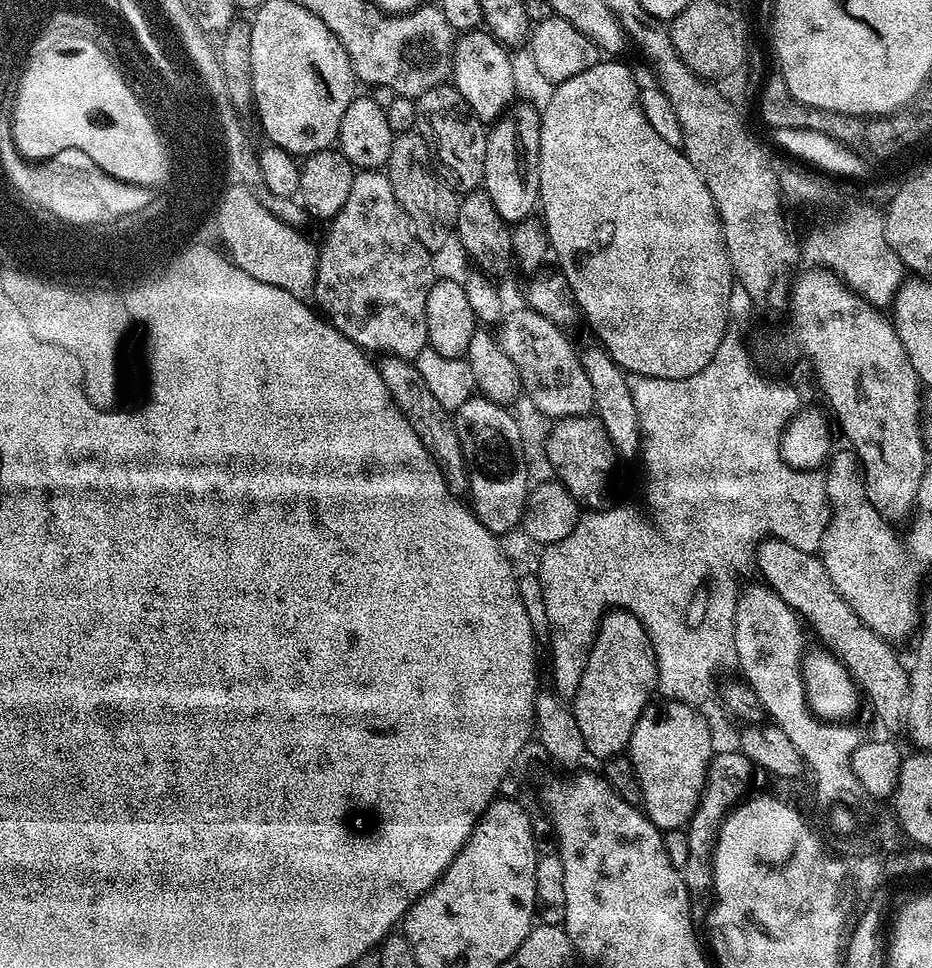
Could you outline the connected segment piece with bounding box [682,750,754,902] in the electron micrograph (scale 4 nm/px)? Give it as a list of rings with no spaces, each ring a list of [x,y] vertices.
[[[739,750],[732,752],[717,751],[713,755],[708,767],[708,781],[704,784],[704,793],[700,799],[700,805],[694,810],[691,820],[686,825],[688,841],[690,842],[690,858],[682,870],[682,875],[688,894],[693,901],[711,901],[714,893],[712,891],[712,851],[716,848],[716,835],[724,825],[724,819],[734,808],[745,799],[744,791],[752,780],[754,765],[750,758]]]

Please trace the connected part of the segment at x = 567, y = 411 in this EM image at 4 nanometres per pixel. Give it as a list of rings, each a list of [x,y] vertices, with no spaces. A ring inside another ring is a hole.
[[[521,306],[512,320],[500,320],[494,332],[502,351],[508,355],[510,362],[514,362],[514,366],[518,366],[523,395],[549,418],[589,415],[595,402],[594,389],[583,369],[581,353],[576,352],[564,332],[567,331],[561,325],[550,322],[550,318],[527,306]]]

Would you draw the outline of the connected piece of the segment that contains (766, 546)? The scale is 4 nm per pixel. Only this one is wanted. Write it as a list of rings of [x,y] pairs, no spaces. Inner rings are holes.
[[[769,536],[761,540],[754,549],[756,568],[761,572],[763,583],[773,588],[794,609],[797,616],[809,629],[816,631],[823,647],[844,663],[857,689],[872,703],[876,716],[888,728],[901,727],[904,720],[904,707],[908,704],[909,669],[900,665],[900,660],[892,650],[893,645],[877,635],[854,614],[854,610],[840,596],[834,586],[824,561],[814,552],[803,552],[790,542],[782,542]]]

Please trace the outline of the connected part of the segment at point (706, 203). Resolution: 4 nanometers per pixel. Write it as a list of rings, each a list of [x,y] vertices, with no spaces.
[[[604,58],[600,63],[590,66],[590,70],[582,70],[582,74],[574,74],[574,78],[566,78],[566,82],[555,85],[551,89],[552,97],[548,100],[548,105],[542,108],[540,112],[540,161],[538,162],[538,174],[540,175],[540,198],[538,201],[539,211],[542,213],[542,219],[546,230],[548,231],[548,243],[550,245],[551,255],[556,256],[559,271],[564,273],[566,282],[570,286],[572,296],[576,300],[576,307],[588,319],[588,324],[592,327],[592,332],[597,336],[602,348],[607,352],[608,356],[617,364],[625,373],[634,376],[649,376],[650,378],[690,378],[690,374],[698,374],[698,370],[702,370],[702,366],[706,366],[706,362],[710,362],[710,358],[714,358],[714,350],[718,350],[718,346],[722,342],[722,338],[727,334],[730,321],[728,321],[728,307],[732,304],[732,288],[734,289],[734,277],[732,274],[732,263],[728,257],[726,250],[726,242],[722,234],[722,226],[718,218],[718,210],[714,206],[714,198],[710,198],[710,190],[706,190],[706,182],[702,182],[702,174],[698,174],[698,170],[694,170],[694,166],[684,157],[680,148],[670,146],[670,142],[665,142],[658,133],[650,127],[650,122],[646,122],[646,114],[642,114],[642,106],[640,105],[640,89],[641,85],[636,84],[636,76],[624,64],[619,64],[619,59]]]

